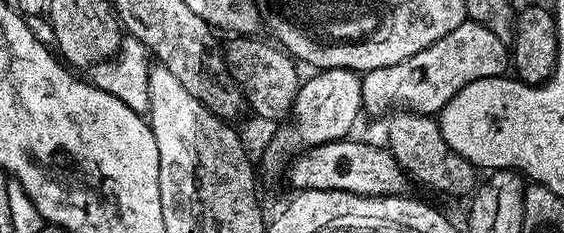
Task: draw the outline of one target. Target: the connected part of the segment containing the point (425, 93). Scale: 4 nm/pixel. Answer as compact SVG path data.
M466 20L458 28L454 28L454 32L442 36L442 40L430 44L430 48L426 48L398 64L390 64L386 68L367 71L362 78L363 113L365 115L384 113L387 115L397 108L403 108L414 114L432 116L439 112L459 90L466 88L466 84L483 78L499 78L507 71L504 69L509 69L509 66L510 50L506 43L498 36L494 36L494 32L490 32L490 28Z

